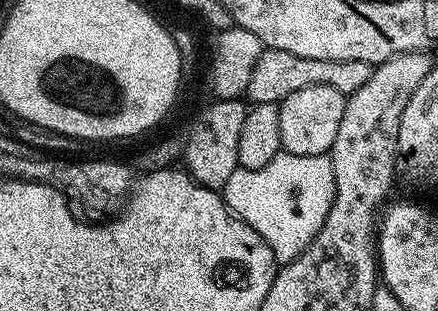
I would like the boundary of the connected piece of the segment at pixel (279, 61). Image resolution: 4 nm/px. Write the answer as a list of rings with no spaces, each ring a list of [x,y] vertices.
[[[264,49],[262,56],[253,64],[253,72],[249,75],[249,86],[246,97],[252,103],[284,102],[293,92],[301,92],[301,88],[310,86],[328,86],[337,88],[344,96],[352,94],[371,75],[372,63],[365,60],[345,60],[334,62],[333,60],[313,60],[305,56],[297,56],[288,50]]]

